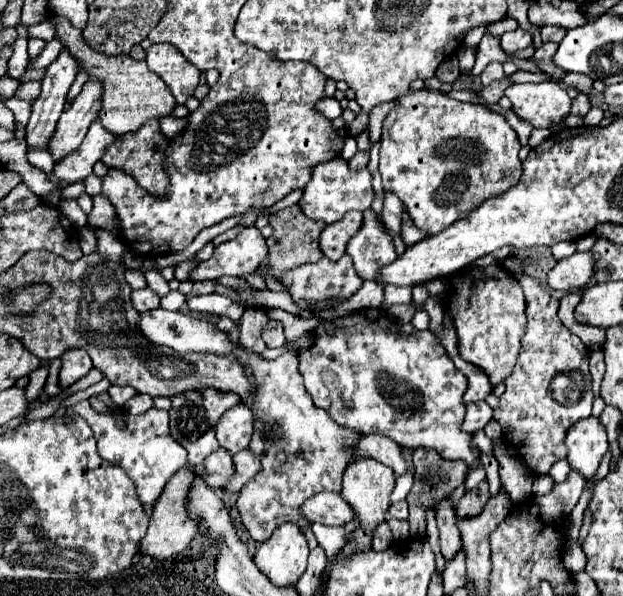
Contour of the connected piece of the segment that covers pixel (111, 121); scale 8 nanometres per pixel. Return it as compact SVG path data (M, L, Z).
M55 16L57 22L57 36L63 40L65 48L79 60L81 66L87 66L91 76L97 76L105 82L103 90L103 108L99 112L101 124L111 132L111 134L127 134L139 130L145 122L157 120L161 116L169 116L173 108L177 106L175 98L171 96L171 90L161 78L157 78L155 72L147 68L145 60L133 60L131 56L105 56L101 52L91 50L81 36L81 30L75 30L67 18Z

